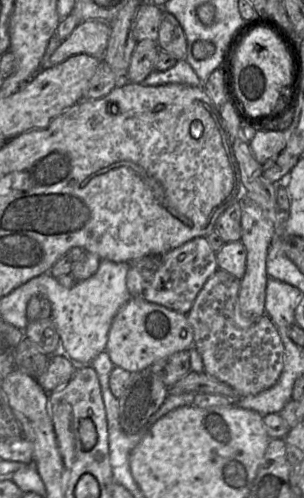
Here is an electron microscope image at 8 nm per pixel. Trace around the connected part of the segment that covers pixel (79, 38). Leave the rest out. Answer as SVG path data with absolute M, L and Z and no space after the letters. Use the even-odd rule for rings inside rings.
M101 20L80 22L51 55L48 65L57 65L78 54L102 59L106 52L110 32L109 22Z

